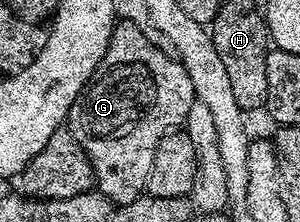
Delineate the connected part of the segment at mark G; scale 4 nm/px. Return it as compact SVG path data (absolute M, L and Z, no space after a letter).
M116 21L109 48L93 76L87 81L86 88L71 105L69 115L69 128L77 144L81 144L91 161L98 193L119 206L127 206L133 200L144 197L157 144L161 144L166 134L184 125L186 117L189 116L189 108L197 101L189 72L185 72L178 58L166 49L158 50L147 39L147 32L135 22Z

